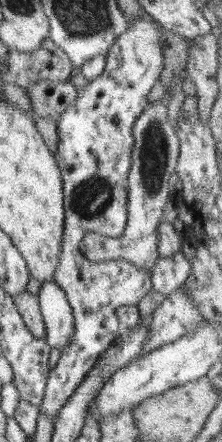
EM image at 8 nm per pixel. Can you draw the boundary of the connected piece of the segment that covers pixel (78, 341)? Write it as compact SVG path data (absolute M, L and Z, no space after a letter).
M138 18L134 24L129 25L128 30L118 38L113 43L113 46L109 49L109 52L105 56L104 71L102 75L96 77L92 81L89 81L84 88L77 89L78 95L74 100L73 105L71 105L66 111L59 117L57 122L57 134L59 135L58 149L54 152L55 158L57 161L58 168L61 170L61 178L63 179L63 208L65 211L64 216L64 231L62 236L61 250L59 251L59 266L54 272L53 279L55 282L64 290L66 294L66 299L69 301L70 307L72 308L72 313L74 316L74 333L69 341L69 344L61 351L60 359L58 359L58 364L54 369L49 372L48 383L45 389L45 397L39 407L39 415L47 415L54 425L55 417L58 415L58 411L68 403L68 399L74 395L74 391L78 389L80 382L84 381L84 377L93 369L94 365L98 361L99 355L105 351L117 339L117 333L119 333L118 327L120 327L120 321L118 316L116 316L116 311L119 307L124 307L124 305L137 305L140 299L145 299L148 292L153 290L153 283L150 278L150 269L139 269L126 261L126 259L106 259L105 262L90 262L86 259L82 251L80 250L80 241L86 233L98 232L106 237L120 237L124 233L127 222L127 207L128 207L128 174L130 172L130 167L132 164L133 158L133 147L134 147L134 138L133 138L133 127L134 122L138 119L138 116L144 111L144 106L146 105L148 93L152 91L152 86L156 81L159 80L159 75L162 73L164 58L162 55L162 27L153 20L142 20Z

